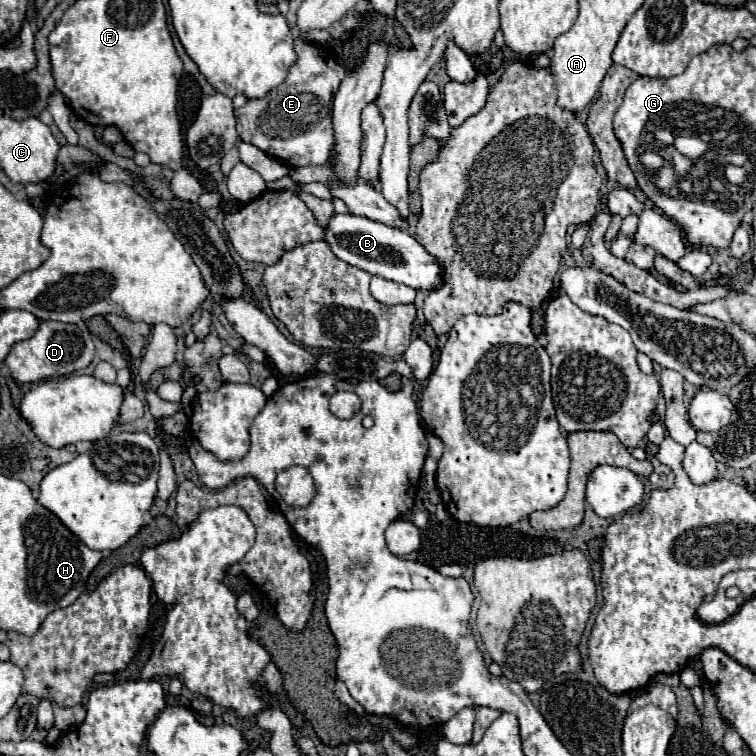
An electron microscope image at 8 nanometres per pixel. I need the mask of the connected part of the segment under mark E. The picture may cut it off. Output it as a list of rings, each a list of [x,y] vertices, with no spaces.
[[[295,39],[293,47],[297,61],[289,67],[285,81],[265,97],[249,99],[241,109],[235,109],[235,115],[241,117],[241,139],[255,143],[255,147],[289,167],[325,165],[333,147],[331,103],[341,79],[345,79],[345,69],[319,45]]]

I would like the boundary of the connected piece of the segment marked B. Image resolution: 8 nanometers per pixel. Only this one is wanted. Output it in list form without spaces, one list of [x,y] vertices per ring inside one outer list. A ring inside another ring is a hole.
[[[335,215],[325,231],[325,241],[331,243],[335,255],[339,255],[345,263],[365,269],[371,275],[381,275],[389,281],[403,283],[411,289],[435,291],[443,287],[443,265],[407,231],[399,231],[397,227],[387,227],[357,215]]]

